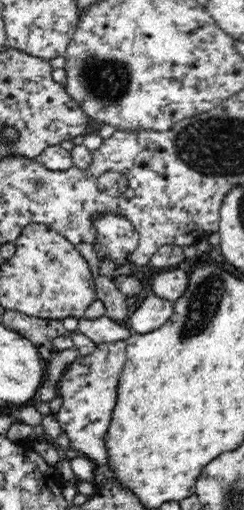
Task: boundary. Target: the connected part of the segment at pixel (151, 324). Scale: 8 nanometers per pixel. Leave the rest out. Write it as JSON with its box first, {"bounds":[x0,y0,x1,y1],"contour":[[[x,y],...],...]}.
{"bounds":[126,294,173,334],"contour":[[[156,294],[146,297],[140,306],[126,320],[128,328],[136,334],[147,334],[163,326],[172,317],[173,302]]]}

